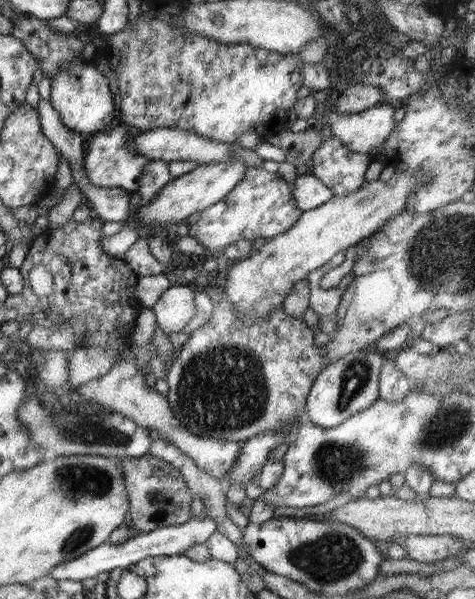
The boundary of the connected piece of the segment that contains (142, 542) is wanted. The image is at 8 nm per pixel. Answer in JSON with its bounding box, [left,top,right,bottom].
[48,518,216,581]

